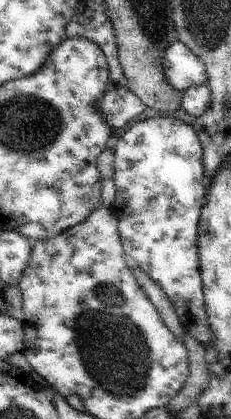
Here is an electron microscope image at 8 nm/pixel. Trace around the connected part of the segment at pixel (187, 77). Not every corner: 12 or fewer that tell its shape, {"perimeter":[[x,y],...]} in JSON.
{"perimeter":[[181,41],[163,54],[178,91],[207,82],[203,61]]}

